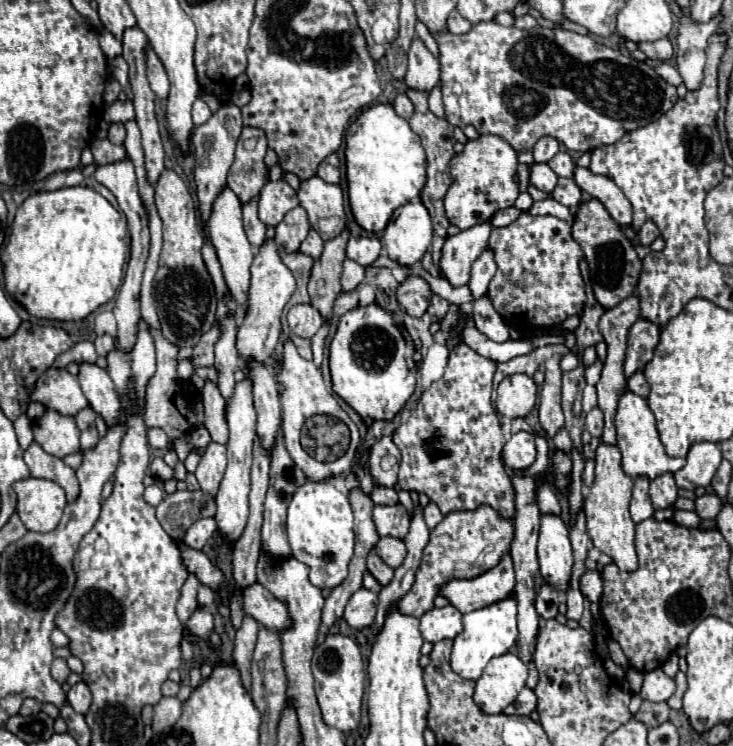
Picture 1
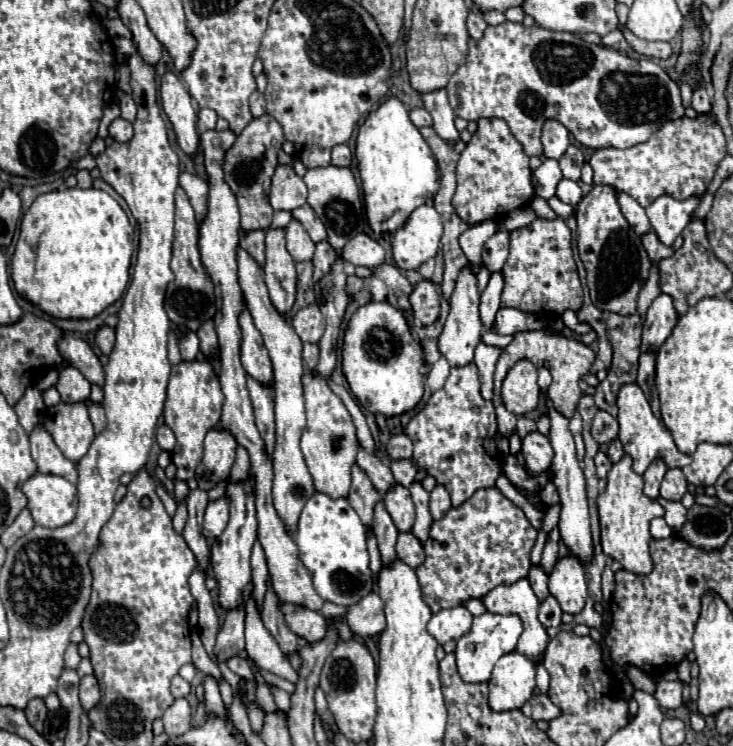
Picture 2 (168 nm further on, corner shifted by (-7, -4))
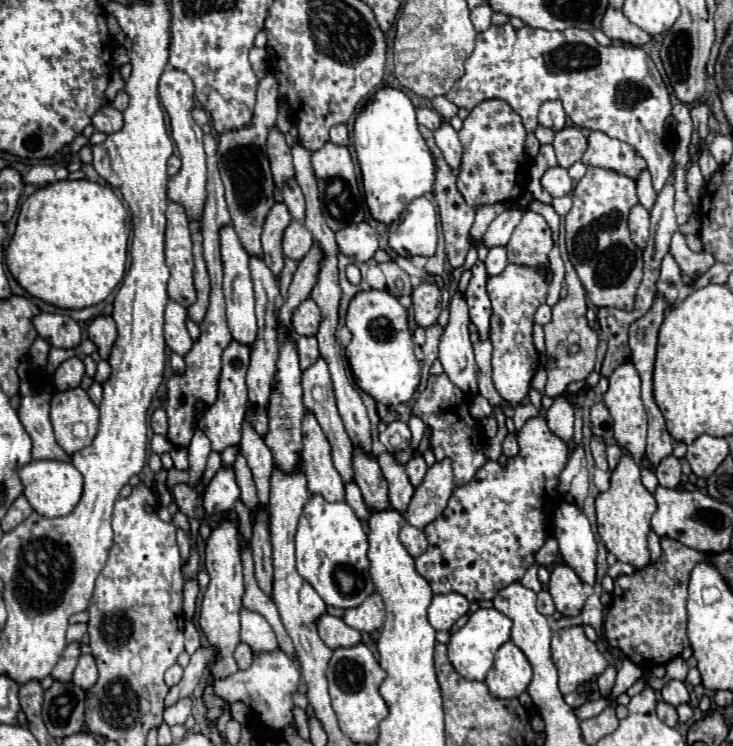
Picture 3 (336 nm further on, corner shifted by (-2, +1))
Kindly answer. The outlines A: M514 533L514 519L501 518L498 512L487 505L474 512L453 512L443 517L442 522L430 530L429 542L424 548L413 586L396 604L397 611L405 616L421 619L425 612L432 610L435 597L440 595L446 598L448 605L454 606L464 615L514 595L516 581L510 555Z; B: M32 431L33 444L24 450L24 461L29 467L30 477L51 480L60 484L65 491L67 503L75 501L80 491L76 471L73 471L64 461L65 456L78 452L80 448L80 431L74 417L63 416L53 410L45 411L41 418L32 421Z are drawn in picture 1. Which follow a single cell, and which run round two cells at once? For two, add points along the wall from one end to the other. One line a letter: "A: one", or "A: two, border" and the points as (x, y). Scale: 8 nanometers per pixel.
A: two, border (509, 553), (505, 553), (497, 563), (479, 575), (447, 581), (438, 590), (438, 594)
B: two, border (34, 442), (38, 443), (48, 453), (63, 459)

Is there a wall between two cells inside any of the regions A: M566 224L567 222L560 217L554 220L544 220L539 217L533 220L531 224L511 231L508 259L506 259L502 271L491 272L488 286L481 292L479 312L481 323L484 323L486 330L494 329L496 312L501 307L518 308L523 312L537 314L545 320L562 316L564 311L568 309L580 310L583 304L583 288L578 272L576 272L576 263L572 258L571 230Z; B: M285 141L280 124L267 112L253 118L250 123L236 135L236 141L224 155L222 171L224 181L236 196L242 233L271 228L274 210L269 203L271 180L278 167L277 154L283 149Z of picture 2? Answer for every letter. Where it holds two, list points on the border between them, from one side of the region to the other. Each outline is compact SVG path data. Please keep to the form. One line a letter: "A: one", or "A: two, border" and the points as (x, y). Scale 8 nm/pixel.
A: two, border (501, 271), (503, 276), (503, 288), (500, 295), (501, 306)
B: one

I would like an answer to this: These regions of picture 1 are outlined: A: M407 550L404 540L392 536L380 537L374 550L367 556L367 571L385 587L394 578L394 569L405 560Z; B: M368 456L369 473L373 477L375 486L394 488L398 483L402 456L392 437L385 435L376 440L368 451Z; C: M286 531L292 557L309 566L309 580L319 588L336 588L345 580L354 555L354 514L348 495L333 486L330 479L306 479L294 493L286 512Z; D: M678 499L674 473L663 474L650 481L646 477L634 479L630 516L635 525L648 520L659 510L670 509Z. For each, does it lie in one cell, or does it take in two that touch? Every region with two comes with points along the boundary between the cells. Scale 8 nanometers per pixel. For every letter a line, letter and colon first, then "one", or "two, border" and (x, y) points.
A: two, border (374, 549), (376, 554), (385, 563), (394, 568)
B: one
C: one
D: two, border (650, 481), (647, 492), (655, 511)

